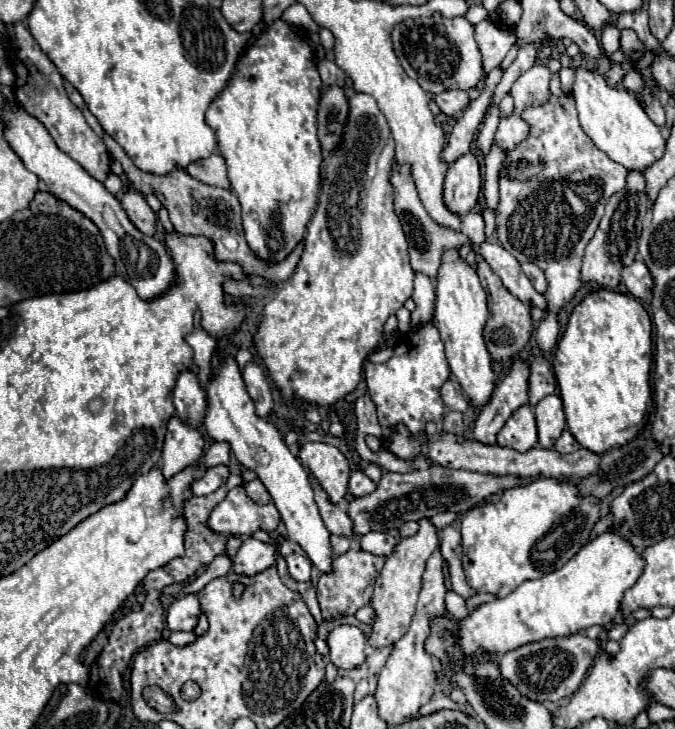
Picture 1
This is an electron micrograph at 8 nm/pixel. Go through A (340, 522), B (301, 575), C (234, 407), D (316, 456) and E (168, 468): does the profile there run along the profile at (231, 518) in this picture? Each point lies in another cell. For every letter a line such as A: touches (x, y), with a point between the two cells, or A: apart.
A: apart
B: apart
C: touches (277, 510)
D: apart
E: apart

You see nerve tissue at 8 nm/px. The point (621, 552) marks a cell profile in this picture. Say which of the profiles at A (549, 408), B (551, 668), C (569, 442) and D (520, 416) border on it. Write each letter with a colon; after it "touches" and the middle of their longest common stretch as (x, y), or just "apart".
A: apart
B: touches (542, 639)
C: apart
D: apart

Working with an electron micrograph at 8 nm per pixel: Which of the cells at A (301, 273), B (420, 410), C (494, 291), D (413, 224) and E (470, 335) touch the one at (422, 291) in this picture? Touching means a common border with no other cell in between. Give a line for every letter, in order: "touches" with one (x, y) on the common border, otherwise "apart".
A: touches (413, 286)
B: touches (423, 324)
C: apart
D: touches (426, 275)
E: touches (434, 300)

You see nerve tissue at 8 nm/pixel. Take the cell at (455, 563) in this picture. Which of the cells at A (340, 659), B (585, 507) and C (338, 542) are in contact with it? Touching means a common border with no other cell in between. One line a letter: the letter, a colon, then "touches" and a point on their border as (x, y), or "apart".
A: apart
B: touches (462, 560)
C: apart

